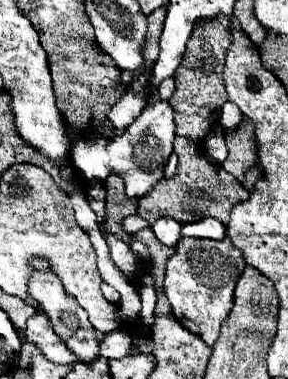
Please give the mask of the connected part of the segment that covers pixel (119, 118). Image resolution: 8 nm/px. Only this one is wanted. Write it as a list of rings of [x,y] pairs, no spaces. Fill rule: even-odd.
[[[128,90],[114,106],[112,106],[112,110],[108,112],[108,118],[112,120],[112,124],[116,126],[116,128],[126,128],[126,126],[130,126],[130,122],[134,122],[134,118],[142,112],[142,108],[144,108],[144,104],[146,104],[146,98],[148,98],[148,94],[144,94],[144,92],[140,92],[140,94],[134,94],[132,90]]]

